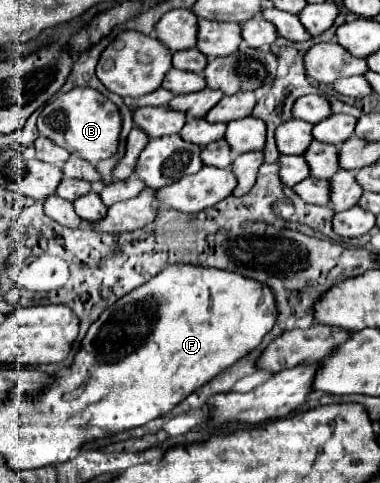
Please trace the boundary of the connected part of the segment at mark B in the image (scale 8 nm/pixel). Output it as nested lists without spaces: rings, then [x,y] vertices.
[[[74,88],[56,96],[42,108],[38,116],[38,132],[68,152],[76,152],[90,164],[98,164],[100,160],[108,160],[118,152],[122,116],[116,104],[94,88]]]

